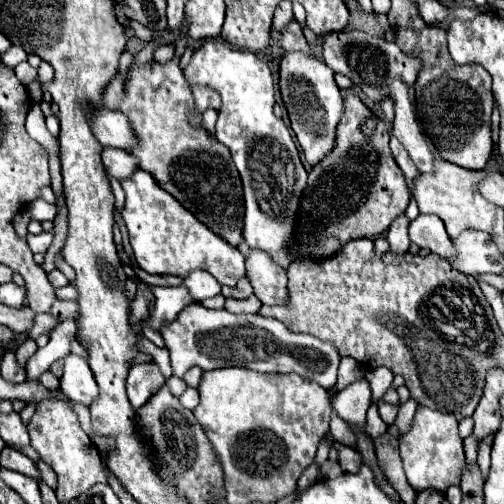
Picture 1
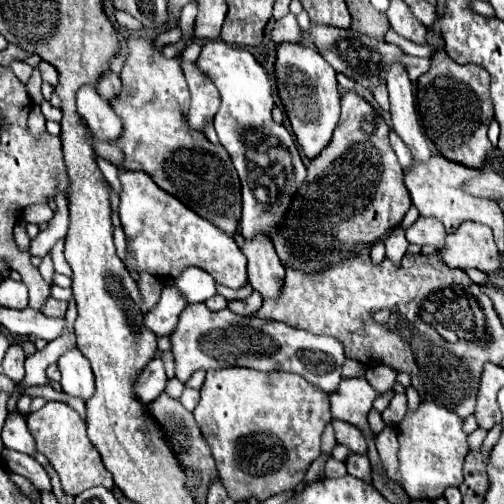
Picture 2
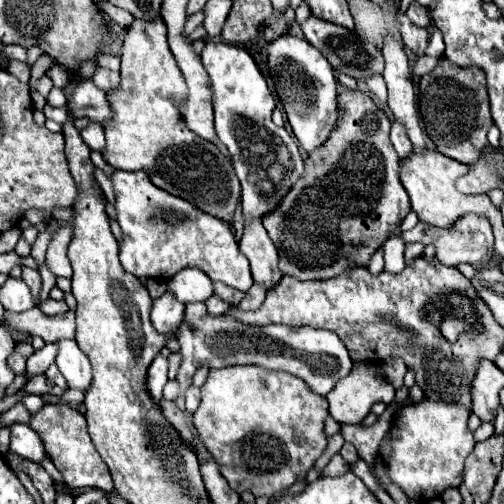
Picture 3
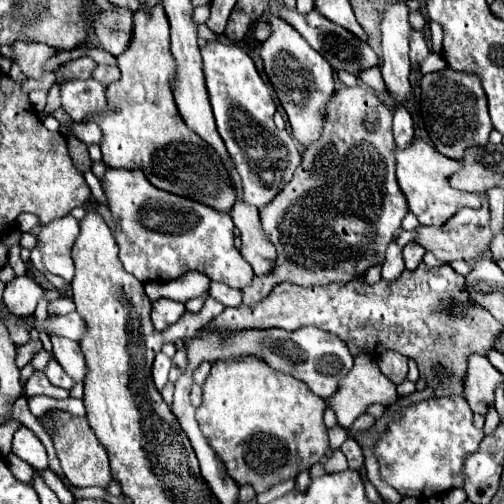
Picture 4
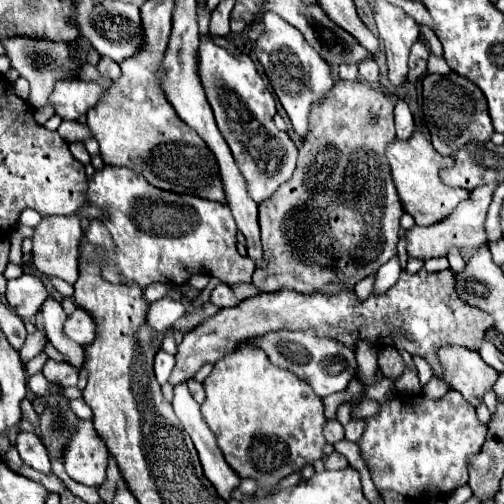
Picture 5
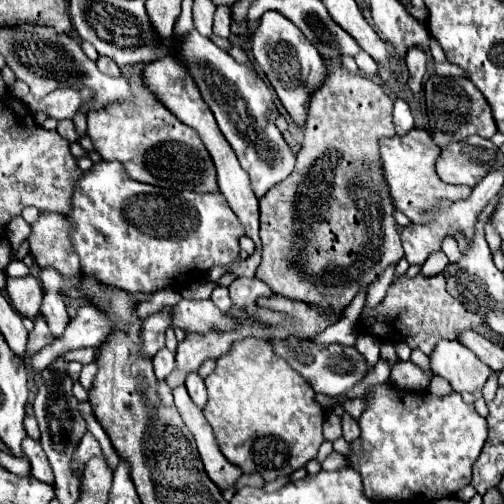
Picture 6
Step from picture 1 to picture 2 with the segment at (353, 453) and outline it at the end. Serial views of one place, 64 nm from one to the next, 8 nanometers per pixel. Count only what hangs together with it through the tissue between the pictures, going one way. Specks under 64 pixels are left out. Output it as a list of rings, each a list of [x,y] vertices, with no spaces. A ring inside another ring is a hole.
[[[350,454],[350,456],[346,458],[346,468],[348,468],[348,474],[358,476],[360,480],[366,480],[368,484],[372,484],[372,468],[370,468],[368,456]]]

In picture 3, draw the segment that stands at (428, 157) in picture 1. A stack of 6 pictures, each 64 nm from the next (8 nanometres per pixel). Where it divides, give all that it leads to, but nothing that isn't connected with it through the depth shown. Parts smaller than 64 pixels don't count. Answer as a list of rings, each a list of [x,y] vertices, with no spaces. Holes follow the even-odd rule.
[[[386,34],[382,54],[386,60],[386,68],[382,76],[388,86],[388,106],[392,108],[394,118],[406,126],[414,152],[424,152],[427,149],[426,135],[420,124],[420,114],[416,105],[414,84],[410,81],[411,69],[404,42],[394,34]]]

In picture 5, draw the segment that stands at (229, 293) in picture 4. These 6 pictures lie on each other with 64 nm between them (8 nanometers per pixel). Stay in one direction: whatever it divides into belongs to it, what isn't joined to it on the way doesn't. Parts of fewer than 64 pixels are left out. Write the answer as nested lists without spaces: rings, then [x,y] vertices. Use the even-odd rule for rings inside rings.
[[[228,284],[216,286],[216,288],[212,290],[212,294],[210,294],[210,302],[212,302],[214,306],[218,306],[218,308],[230,308],[230,306],[236,306],[236,304],[238,304],[238,300],[236,300],[236,296],[232,294],[232,290],[230,290]]]

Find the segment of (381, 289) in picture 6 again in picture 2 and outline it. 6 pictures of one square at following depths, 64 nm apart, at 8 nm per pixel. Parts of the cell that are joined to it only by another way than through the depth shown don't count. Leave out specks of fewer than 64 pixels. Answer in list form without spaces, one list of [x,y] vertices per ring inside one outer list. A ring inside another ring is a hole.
[[[396,226],[394,232],[384,240],[384,244],[386,244],[386,258],[392,260],[392,264],[400,266],[408,248],[408,240],[404,238],[404,228]]]

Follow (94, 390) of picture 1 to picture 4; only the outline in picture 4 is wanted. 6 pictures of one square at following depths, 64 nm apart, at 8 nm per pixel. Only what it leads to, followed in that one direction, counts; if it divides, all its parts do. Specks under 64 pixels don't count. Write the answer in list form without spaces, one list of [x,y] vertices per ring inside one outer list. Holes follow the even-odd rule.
[[[52,334],[52,344],[54,344],[54,358],[62,364],[62,368],[76,380],[84,380],[86,366],[84,366],[84,354],[80,350],[80,344],[62,336]]]

